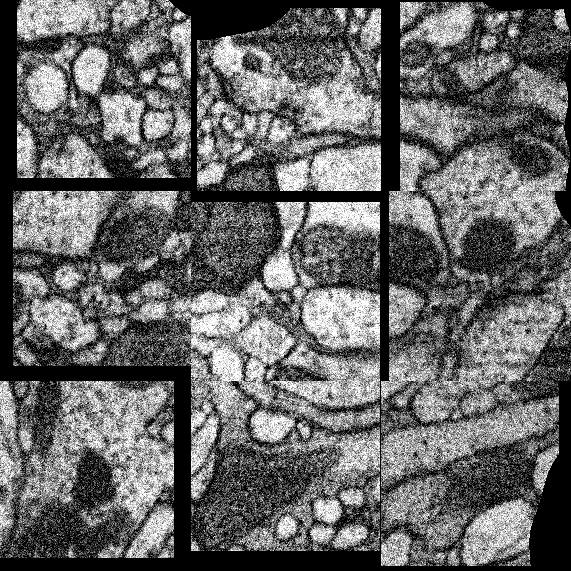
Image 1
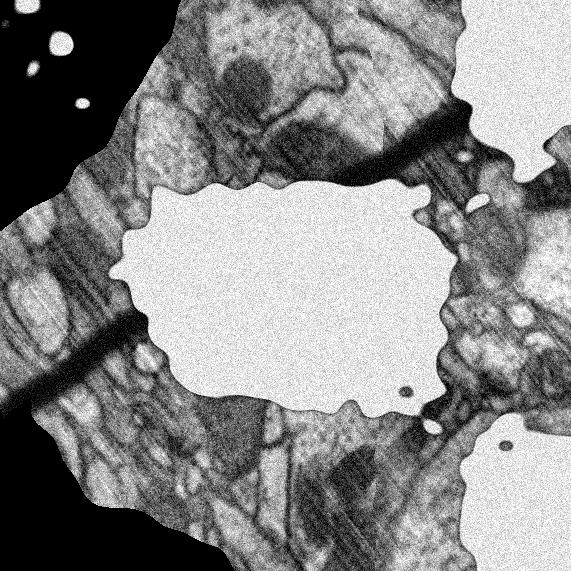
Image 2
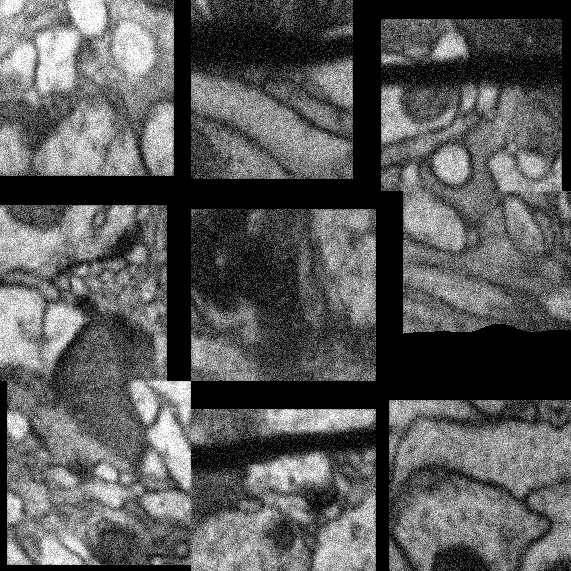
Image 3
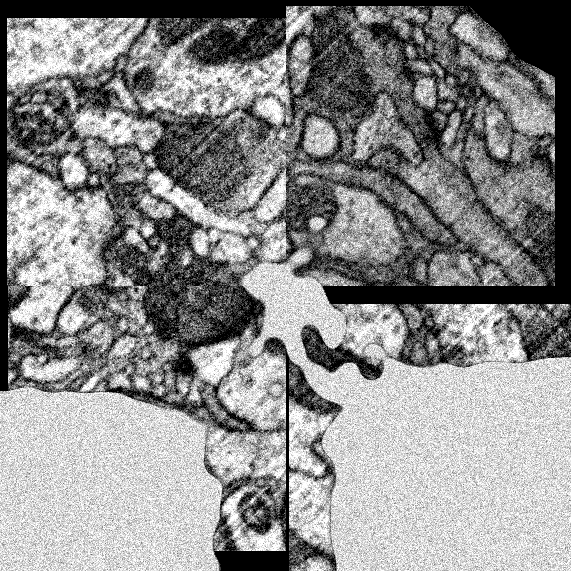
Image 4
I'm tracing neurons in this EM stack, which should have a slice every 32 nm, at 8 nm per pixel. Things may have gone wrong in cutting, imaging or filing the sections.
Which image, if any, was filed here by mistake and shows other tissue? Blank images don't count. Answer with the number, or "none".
none

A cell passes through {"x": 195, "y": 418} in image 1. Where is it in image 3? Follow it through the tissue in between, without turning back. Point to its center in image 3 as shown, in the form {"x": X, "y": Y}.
{"x": 533, "y": 165}

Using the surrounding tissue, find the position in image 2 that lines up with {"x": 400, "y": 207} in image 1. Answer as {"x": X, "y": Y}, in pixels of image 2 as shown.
{"x": 333, "y": 113}

